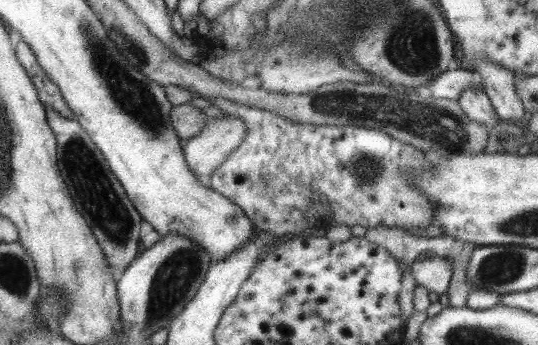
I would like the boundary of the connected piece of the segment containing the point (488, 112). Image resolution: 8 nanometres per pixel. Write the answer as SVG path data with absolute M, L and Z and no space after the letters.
M478 87L463 91L456 101L460 106L460 110L470 120L477 122L479 125L484 125L487 128L487 132L489 132L500 120L486 94Z

